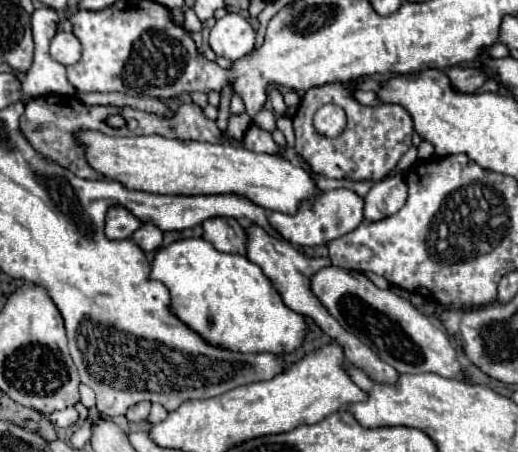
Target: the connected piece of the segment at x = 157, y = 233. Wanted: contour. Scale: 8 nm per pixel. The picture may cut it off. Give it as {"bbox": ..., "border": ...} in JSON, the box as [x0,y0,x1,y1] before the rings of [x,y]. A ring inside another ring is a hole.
{"bbox":[132,222,162,252],"border":[[[142,222],[142,228],[138,228],[132,234],[132,240],[146,252],[156,250],[162,244],[162,230],[156,228],[156,224],[152,222]]]}

